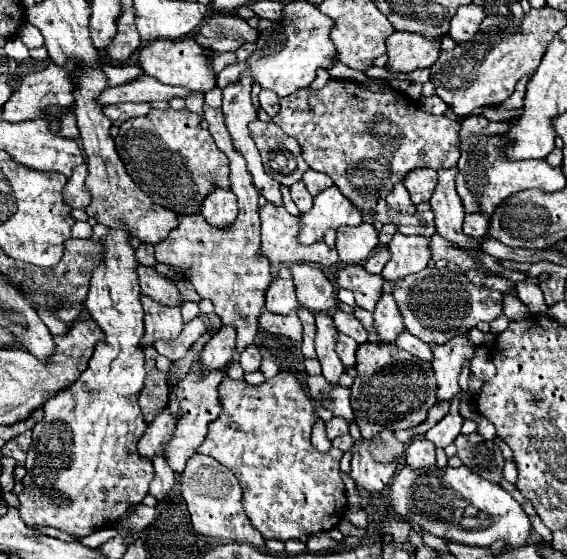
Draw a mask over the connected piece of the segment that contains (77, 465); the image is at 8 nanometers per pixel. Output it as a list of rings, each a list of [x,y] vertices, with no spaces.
[[[109,229],[107,235],[99,239],[99,243],[105,247],[103,259],[91,275],[91,287],[85,307],[103,329],[107,341],[95,347],[95,353],[79,379],[67,389],[51,395],[49,401],[43,405],[45,417],[33,427],[33,443],[29,445],[25,461],[25,489],[19,493],[19,513],[27,527],[49,525],[75,537],[91,535],[97,529],[117,521],[121,515],[127,513],[131,505],[143,501],[153,479],[153,463],[145,457],[139,457],[137,451],[137,439],[147,427],[137,405],[137,397],[143,389],[145,379],[145,359],[143,351],[139,351],[139,341],[143,337],[143,307],[139,301],[139,279],[135,277],[135,269],[139,267],[139,263],[135,257],[135,249],[131,247],[131,235],[125,229]]]

